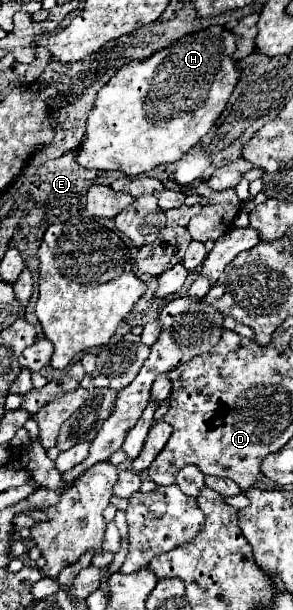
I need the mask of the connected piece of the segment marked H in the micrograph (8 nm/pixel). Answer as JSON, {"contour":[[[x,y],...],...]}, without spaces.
{"contour":[[[210,26],[182,36],[178,42],[154,52],[142,62],[122,66],[98,92],[94,108],[88,114],[78,162],[84,168],[122,170],[128,176],[136,176],[152,170],[154,166],[180,160],[218,120],[240,78],[238,62],[232,58],[236,50],[234,42],[236,36],[232,30],[226,30],[224,26]]]}

